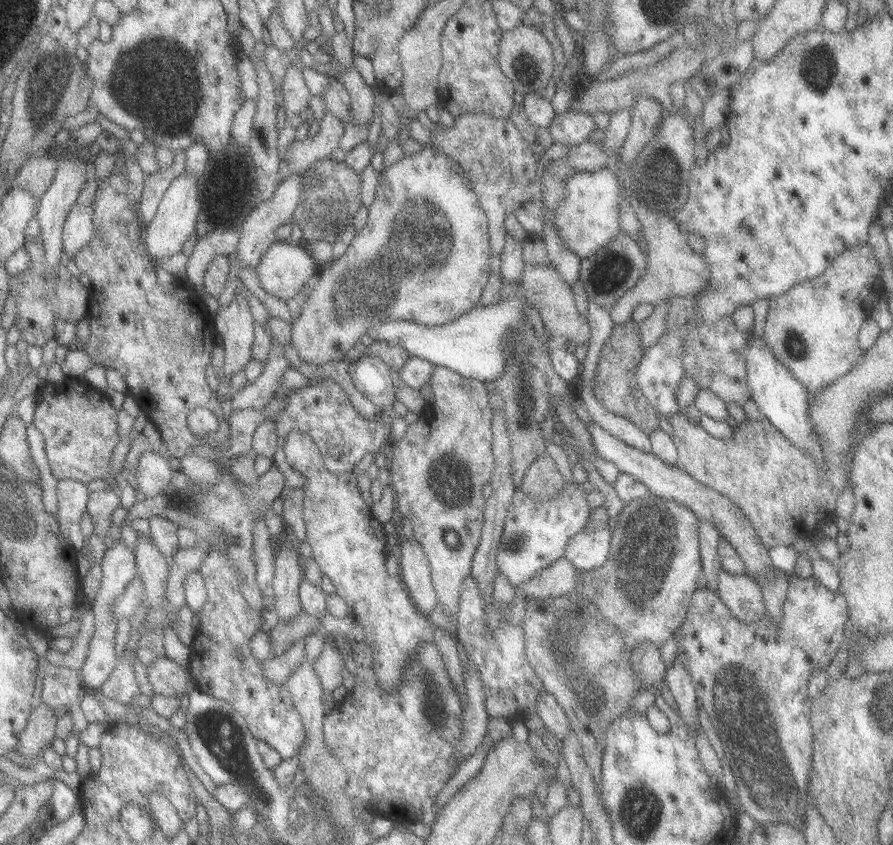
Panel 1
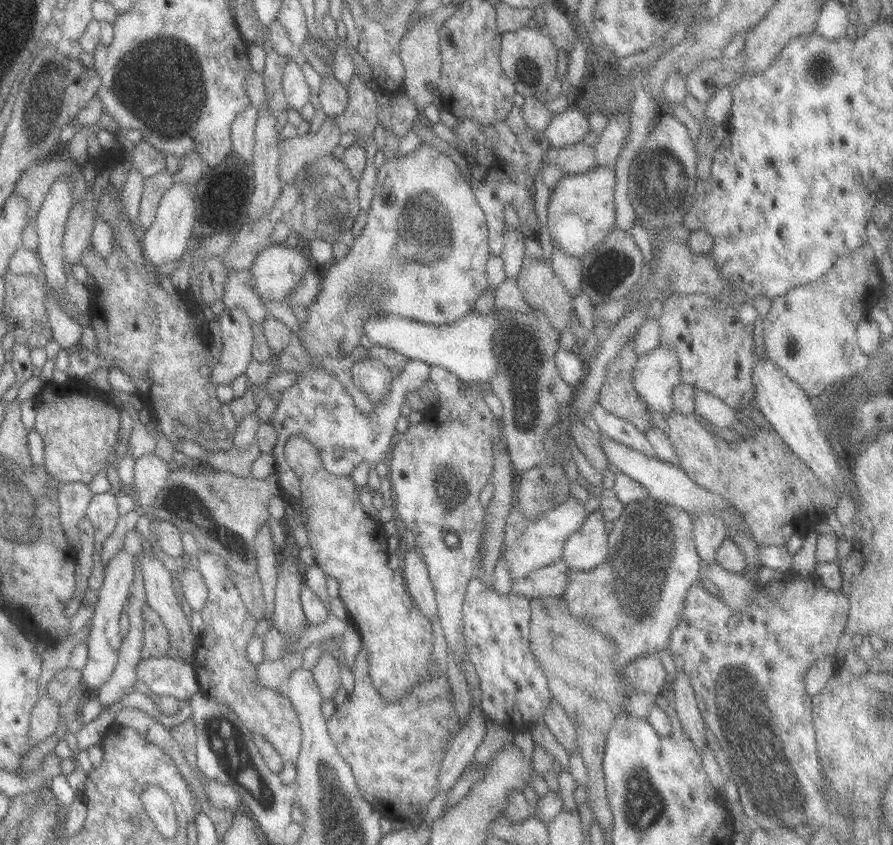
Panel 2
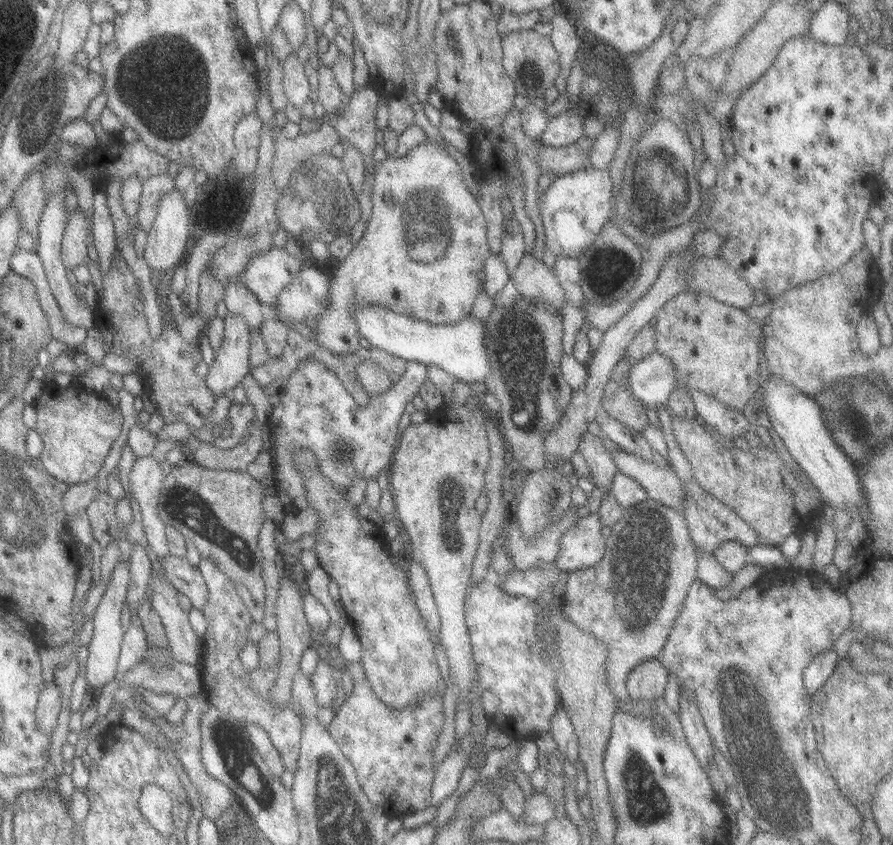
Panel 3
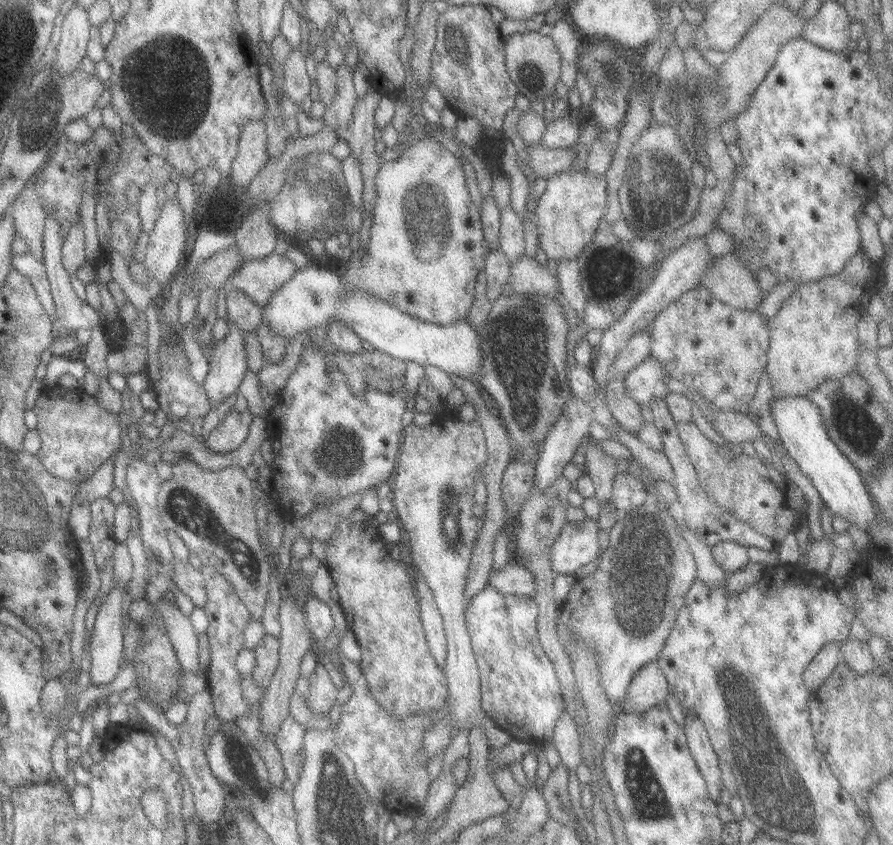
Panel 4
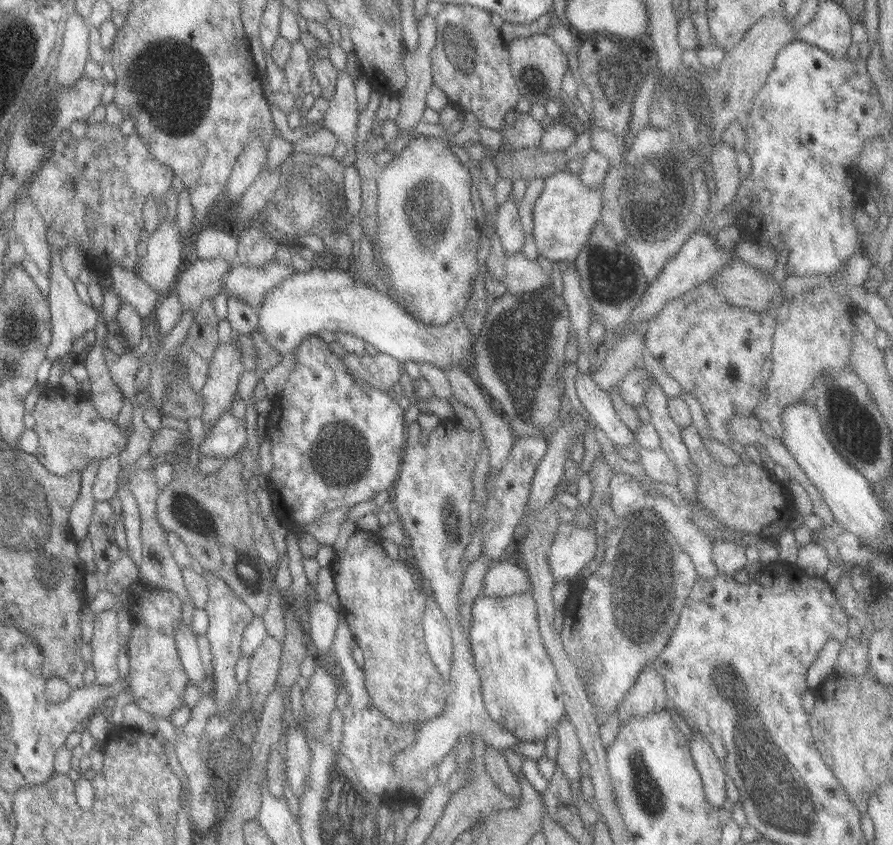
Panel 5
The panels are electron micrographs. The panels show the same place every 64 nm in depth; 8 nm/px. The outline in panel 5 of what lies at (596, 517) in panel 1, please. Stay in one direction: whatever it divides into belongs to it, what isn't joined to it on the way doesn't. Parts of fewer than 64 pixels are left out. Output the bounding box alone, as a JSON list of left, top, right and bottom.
[546,523,596,584]

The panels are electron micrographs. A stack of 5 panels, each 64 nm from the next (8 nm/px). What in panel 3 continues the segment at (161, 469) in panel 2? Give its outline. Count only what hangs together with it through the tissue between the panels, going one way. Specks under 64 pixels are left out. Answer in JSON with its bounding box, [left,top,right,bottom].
[127,456,169,562]

